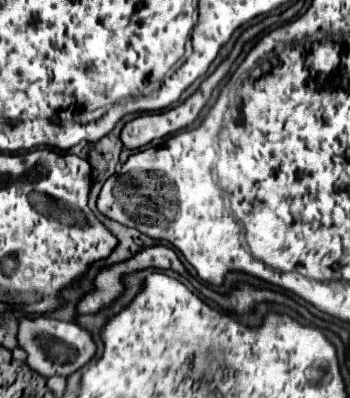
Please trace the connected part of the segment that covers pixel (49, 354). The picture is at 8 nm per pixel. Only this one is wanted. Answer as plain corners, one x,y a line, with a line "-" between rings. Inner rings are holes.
22,315
18,319
16,337
18,337
18,345
28,353
26,363
44,377
52,377
52,375
68,377
76,369
84,367
96,353
96,345
88,331
80,329
76,323
66,323
46,315
38,315
38,317

